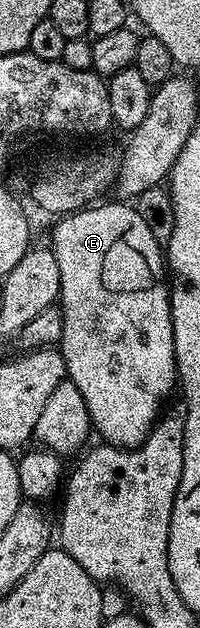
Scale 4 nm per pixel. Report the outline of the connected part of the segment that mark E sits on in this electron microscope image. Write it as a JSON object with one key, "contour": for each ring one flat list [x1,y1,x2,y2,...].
{"contour":[[109,200,103,206,101,204,91,205,59,217,54,226,54,243,52,249,56,256,56,264,60,264,60,305,62,308,62,319,64,328,62,329,62,341,60,349,62,359,66,365,67,379,80,388,80,396,88,404,88,416,91,427,99,434,103,443,120,446,123,448,133,448,150,435,150,430,154,423,158,421,163,413,162,401,170,394,170,389,175,389,178,382,178,365,174,355,174,329,172,328,172,316,170,315,170,288,168,285,168,266,164,261,164,246,154,235,152,227,146,223,146,218,138,210,133,210,133,205,122,200]]}

